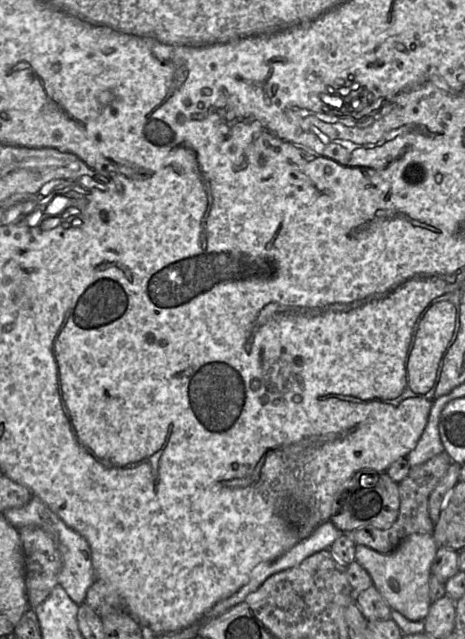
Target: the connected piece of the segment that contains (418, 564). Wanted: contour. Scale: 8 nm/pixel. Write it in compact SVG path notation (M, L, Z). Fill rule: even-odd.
M411 534L390 553L382 554L364 545L355 545L355 561L370 575L375 588L388 605L409 620L424 620L431 604L429 578L438 549L432 534Z

